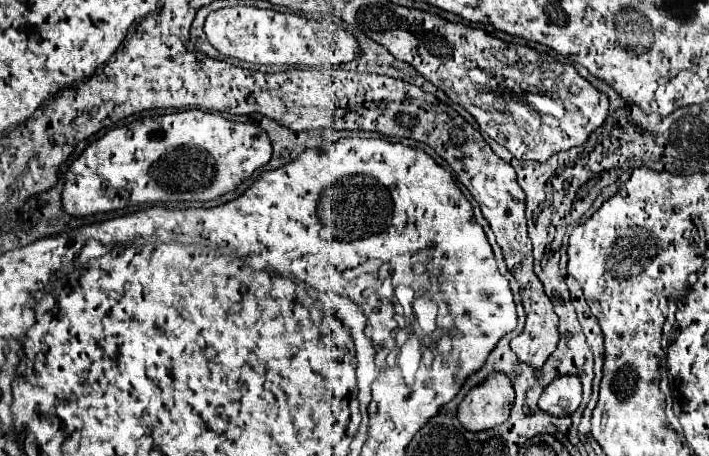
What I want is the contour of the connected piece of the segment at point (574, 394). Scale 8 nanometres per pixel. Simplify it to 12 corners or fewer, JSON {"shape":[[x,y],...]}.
{"shape":[[563,375],[551,381],[539,409],[571,415],[581,403],[581,379]]}

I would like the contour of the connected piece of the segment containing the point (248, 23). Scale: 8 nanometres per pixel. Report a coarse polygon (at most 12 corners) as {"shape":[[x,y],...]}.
{"shape":[[259,7],[209,13],[225,57],[323,67],[361,55],[333,19]]}

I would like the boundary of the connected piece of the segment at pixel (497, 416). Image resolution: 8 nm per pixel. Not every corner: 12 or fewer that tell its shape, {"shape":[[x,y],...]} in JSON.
{"shape":[[495,373],[469,391],[457,417],[479,433],[505,423],[515,391]]}

